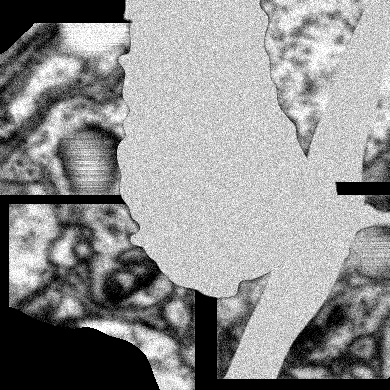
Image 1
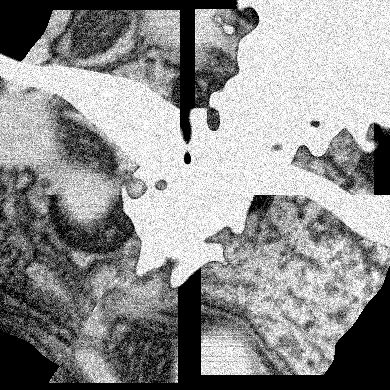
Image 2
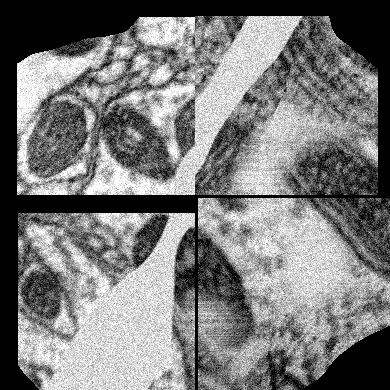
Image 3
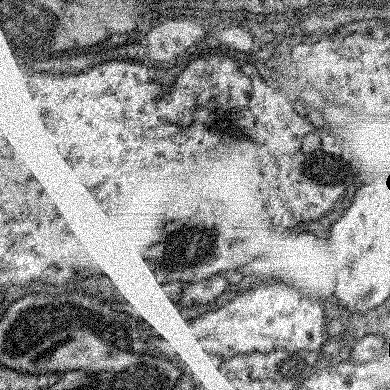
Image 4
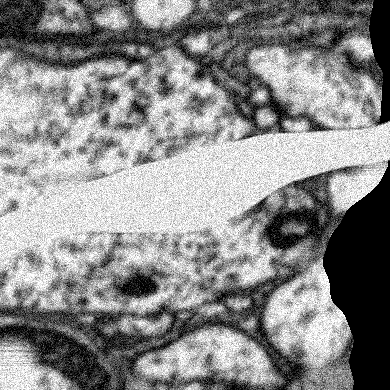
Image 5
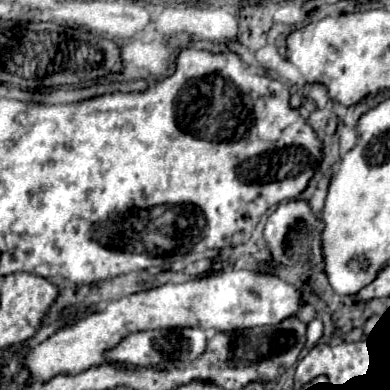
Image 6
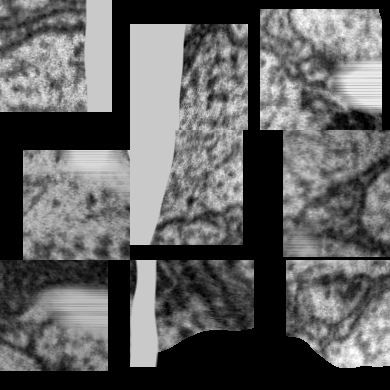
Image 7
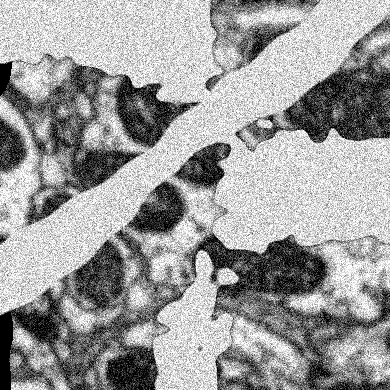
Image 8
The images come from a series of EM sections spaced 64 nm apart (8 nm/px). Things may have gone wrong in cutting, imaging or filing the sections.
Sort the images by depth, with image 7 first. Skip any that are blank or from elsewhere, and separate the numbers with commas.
7, 5, 4, 1, 6, 2, 8, 3

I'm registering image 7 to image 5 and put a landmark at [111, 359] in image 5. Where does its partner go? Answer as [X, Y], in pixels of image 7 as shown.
[176, 264]

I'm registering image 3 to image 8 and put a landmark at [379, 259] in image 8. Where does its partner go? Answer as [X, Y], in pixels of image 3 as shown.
[288, 328]

